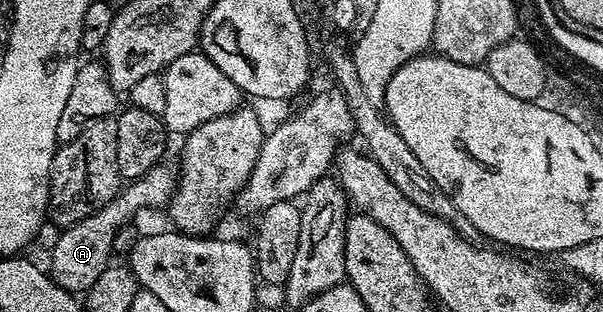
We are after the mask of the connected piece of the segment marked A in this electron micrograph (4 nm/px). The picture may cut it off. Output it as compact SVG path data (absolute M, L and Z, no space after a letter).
M158 162L153 168L149 168L149 172L145 172L145 176L124 185L109 204L60 233L63 235L56 240L55 247L51 250L51 267L49 266L50 276L58 286L76 296L90 290L93 284L97 284L97 276L101 276L101 272L112 265L114 240L119 230L123 226L132 225L136 221L134 218L142 210L151 210L154 206L166 207L170 203L175 188L179 185L179 172L169 162Z

